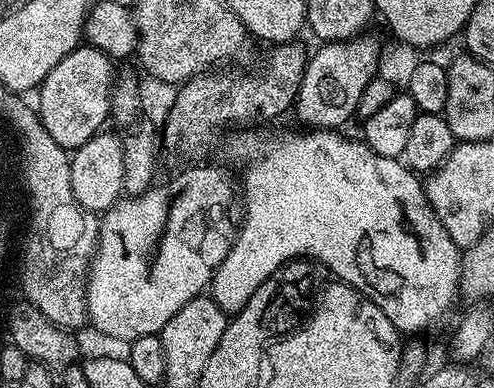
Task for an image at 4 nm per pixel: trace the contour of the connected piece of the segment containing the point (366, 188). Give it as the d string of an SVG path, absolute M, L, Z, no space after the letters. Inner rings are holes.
M244 128L232 142L232 154L244 165L244 186L242 182L242 221L238 227L235 242L233 242L226 260L216 269L216 274L210 283L210 296L224 309L224 313L231 316L236 314L262 288L262 284L275 270L293 260L315 260L324 267L325 271L332 270L339 281L347 286L352 286L358 292L373 302L384 315L392 321L394 328L401 335L420 334L427 326L436 326L452 310L456 298L460 294L460 264L462 261L462 250L450 240L450 232L442 228L442 220L430 208L428 198L424 194L421 179L412 171L401 164L399 158L387 158L378 156L374 148L370 148L367 142L356 138L343 138L336 130L309 129L308 134L267 134L264 128Z

